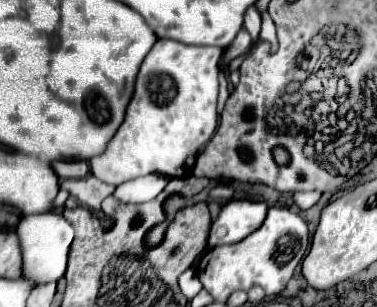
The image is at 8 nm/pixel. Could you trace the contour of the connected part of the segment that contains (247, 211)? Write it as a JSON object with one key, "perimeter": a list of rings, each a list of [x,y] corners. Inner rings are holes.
{"perimeter":[[[231,200],[227,202],[209,232],[209,248],[221,244],[235,244],[247,238],[253,230],[261,228],[267,218],[267,202]]]}

